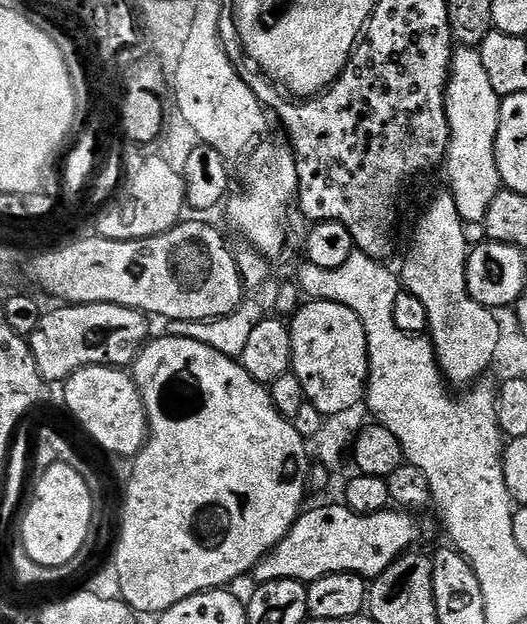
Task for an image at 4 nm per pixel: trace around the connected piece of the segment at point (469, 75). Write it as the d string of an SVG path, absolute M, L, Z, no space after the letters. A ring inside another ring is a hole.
M458 47L450 58L450 78L446 84L446 114L450 128L450 146L446 152L444 170L450 180L448 192L453 195L456 211L460 211L463 222L485 222L488 207L492 207L492 199L496 199L498 190L503 188L500 171L496 167L496 131L500 127L500 107L502 98L496 95L488 74L484 71L484 63L480 63L477 48Z

